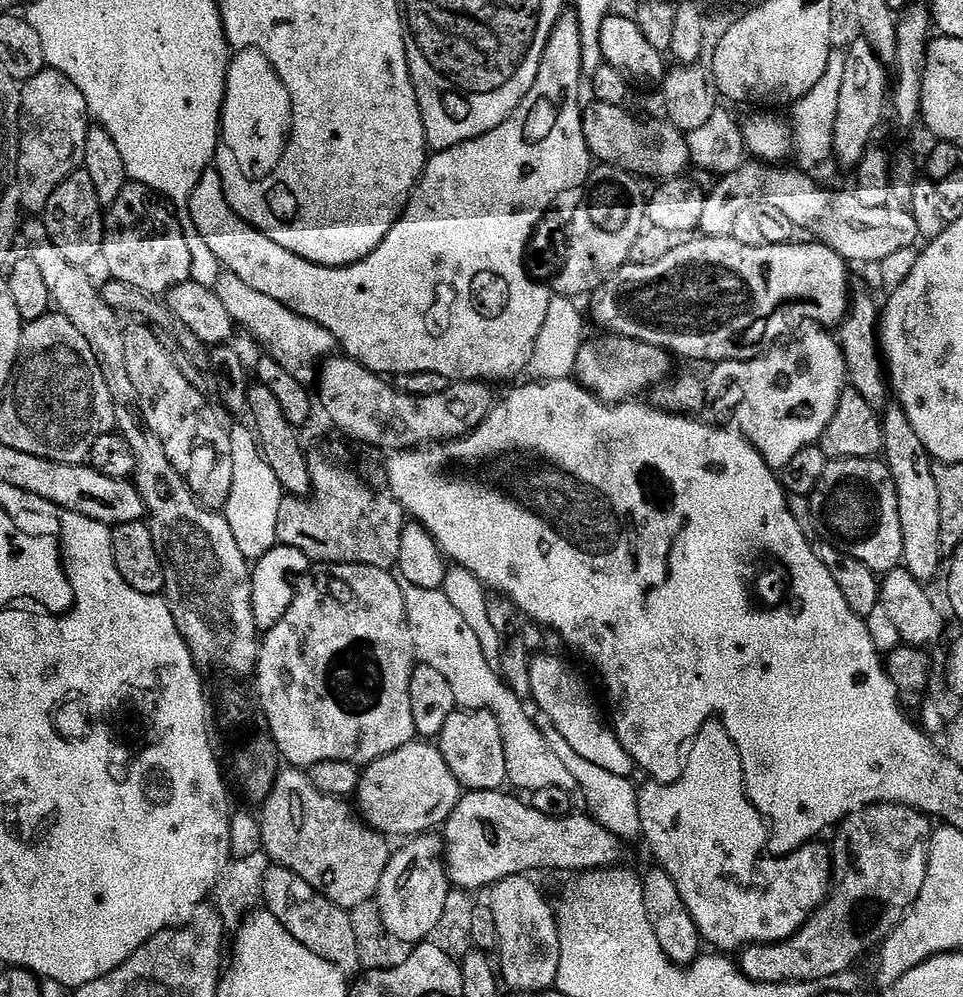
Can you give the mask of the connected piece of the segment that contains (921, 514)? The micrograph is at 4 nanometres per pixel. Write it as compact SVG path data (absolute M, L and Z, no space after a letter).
M898 406L884 409L882 427L884 429L882 456L894 478L898 494L898 514L902 522L902 546L904 547L902 564L915 580L928 582L928 579L942 568L940 499L936 475L932 473L934 461L928 455L926 446L922 446L922 438L914 434L914 426L910 426L910 418L906 418L906 414Z

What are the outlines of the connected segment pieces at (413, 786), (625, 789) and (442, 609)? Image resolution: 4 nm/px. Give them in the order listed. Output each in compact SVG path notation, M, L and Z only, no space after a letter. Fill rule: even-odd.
M417 738L406 746L378 758L361 771L358 808L361 813L368 814L371 808L381 804L378 810L378 820L381 825L386 824L386 818L394 816L394 808L399 804L406 810L420 808L424 810L426 824L434 830L434 806L436 806L434 798L440 794L448 798L450 804L457 804L462 795L460 783L457 782L450 766L446 764L446 758L440 753L439 747L435 743Z
M537 711L534 719L538 730L546 738L546 742L550 742L554 754L558 754L558 758L562 758L566 770L570 770L570 774L574 774L576 788L579 791L584 791L584 800L588 803L589 808L587 808L587 811L602 826L606 826L608 830L618 837L639 837L641 835L640 801L638 799L637 785L632 785L633 781L629 777L610 774L610 770L602 770L602 766L594 766L594 762L586 762L586 758L582 758L577 754L566 742L566 738L562 738L562 734L558 734L554 722L550 722L550 718L544 712Z
M399 571L395 573L395 578L406 602L408 629L416 659L419 663L438 670L438 674L442 674L442 678L450 682L450 690L454 690L457 705L464 710L486 708L498 720L506 720L508 714L520 714L518 710L526 707L525 701L516 697L500 681L499 674L492 669L495 668L493 661L482 654L478 637L474 635L474 630L470 630L466 618L462 618L460 611L454 607L454 602L450 602L450 598L446 598L440 588L418 586Z

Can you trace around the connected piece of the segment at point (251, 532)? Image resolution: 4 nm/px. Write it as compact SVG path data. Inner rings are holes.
M245 424L231 425L228 433L234 460L234 478L230 486L230 498L222 514L234 534L234 542L238 542L238 550L242 550L249 562L255 562L261 560L271 548L277 547L278 514L286 493L278 478L274 478L274 470L270 470L266 462L255 431Z

